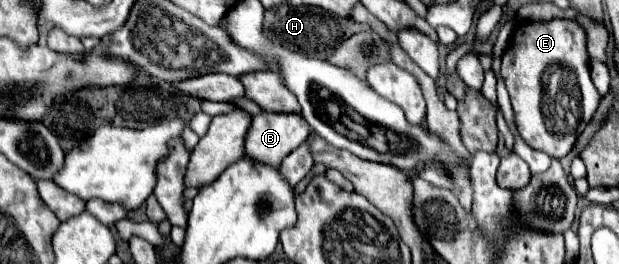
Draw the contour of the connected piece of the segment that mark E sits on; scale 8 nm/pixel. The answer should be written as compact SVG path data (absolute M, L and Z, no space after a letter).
M554 18L548 22L518 22L510 38L510 44L502 56L502 78L510 92L520 136L528 146L542 150L552 158L562 158L572 150L578 136L590 124L600 104L600 94L590 78L584 30L578 24L574 24L574 20Z

